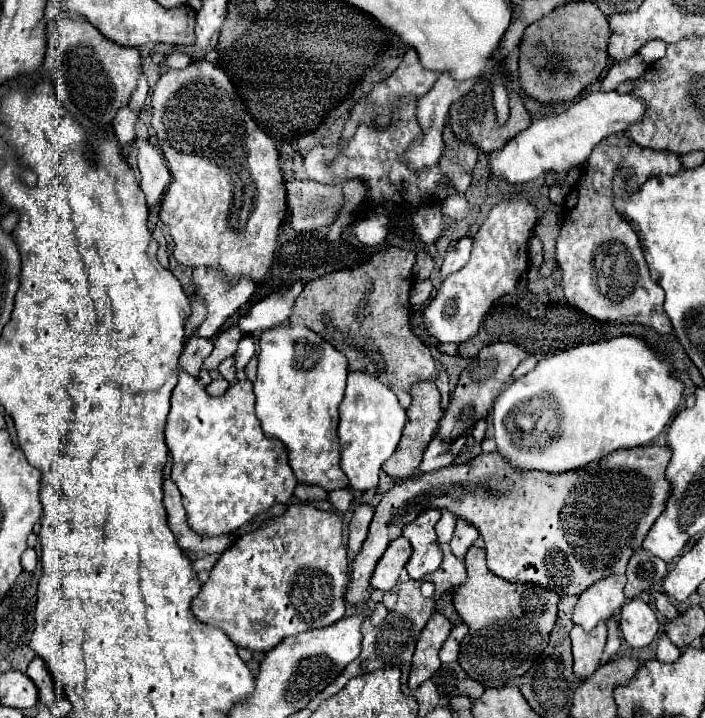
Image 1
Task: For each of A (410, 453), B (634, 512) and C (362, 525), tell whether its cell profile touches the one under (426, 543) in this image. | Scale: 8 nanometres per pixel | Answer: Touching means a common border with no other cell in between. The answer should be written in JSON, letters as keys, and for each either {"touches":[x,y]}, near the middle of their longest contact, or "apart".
{"A":"apart","B":{"touches":[418,515]},"C":"apart"}

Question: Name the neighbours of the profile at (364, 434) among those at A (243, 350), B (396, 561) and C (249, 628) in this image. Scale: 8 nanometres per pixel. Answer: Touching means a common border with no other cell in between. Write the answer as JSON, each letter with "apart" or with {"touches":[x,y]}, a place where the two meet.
{"A":"apart","B":"apart","C":"apart"}

